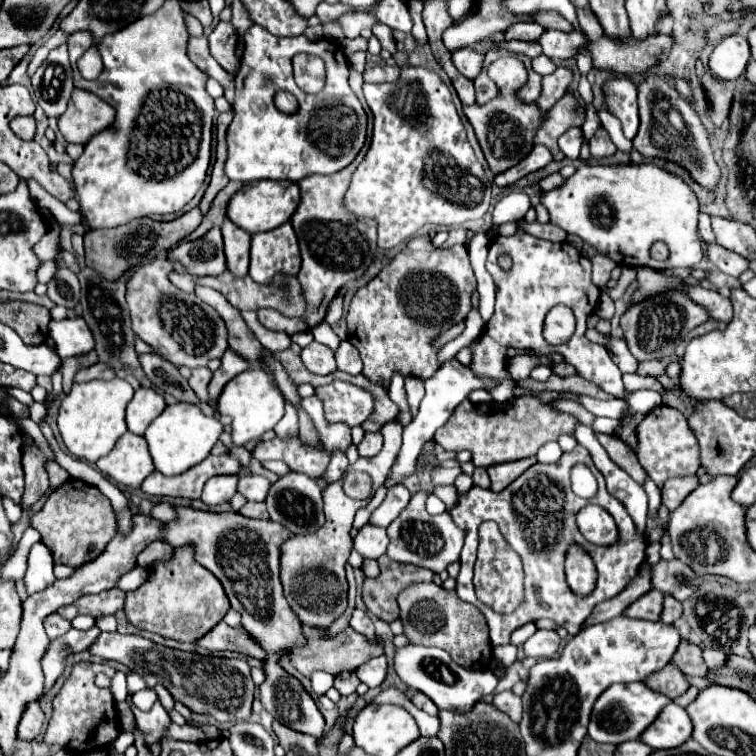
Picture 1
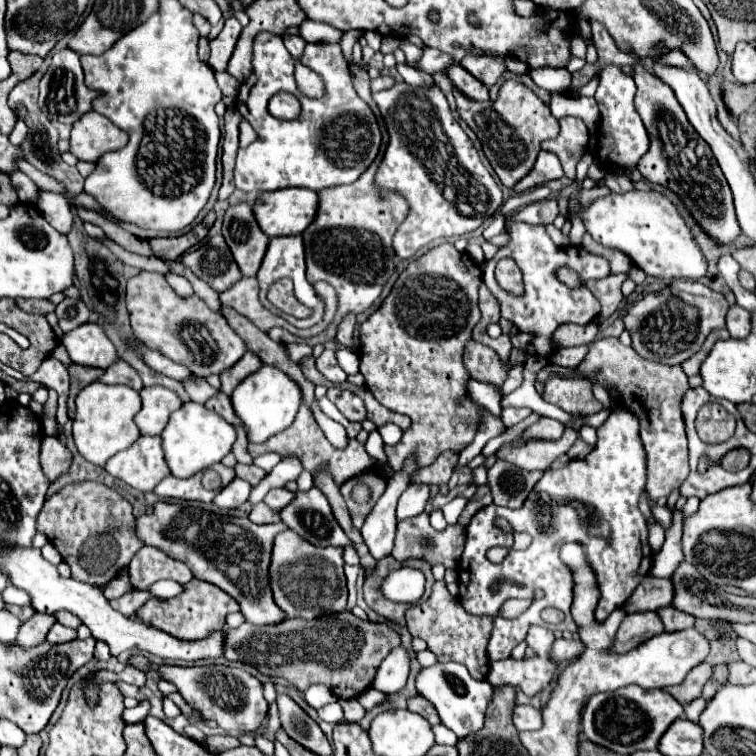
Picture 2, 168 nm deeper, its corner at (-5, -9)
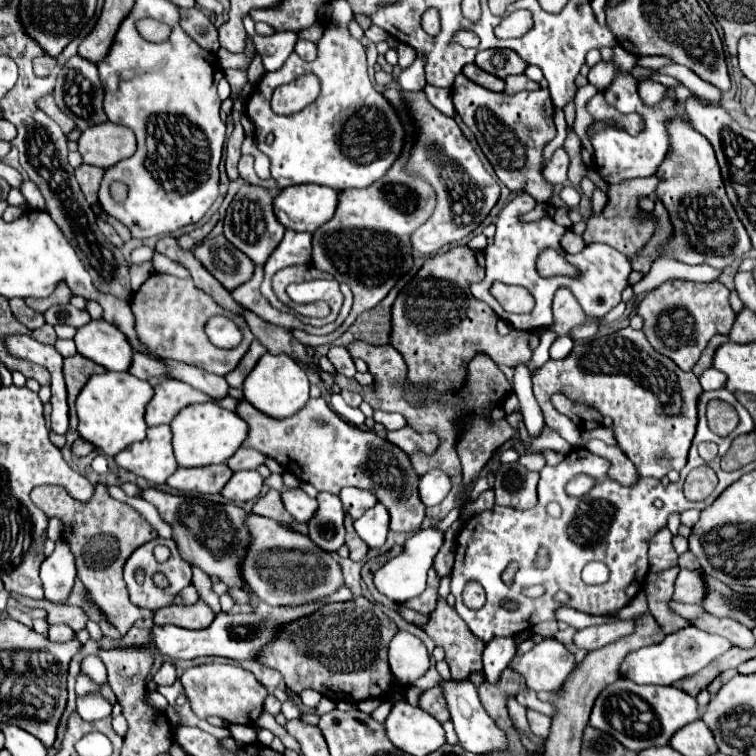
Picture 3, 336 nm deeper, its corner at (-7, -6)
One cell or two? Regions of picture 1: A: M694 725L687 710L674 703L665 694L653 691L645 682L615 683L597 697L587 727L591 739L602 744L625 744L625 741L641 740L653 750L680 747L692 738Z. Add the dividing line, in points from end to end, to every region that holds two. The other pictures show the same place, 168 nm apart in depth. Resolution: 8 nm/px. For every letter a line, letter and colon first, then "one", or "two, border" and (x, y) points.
A: two, border (672, 702), (669, 702), (640, 734), (640, 739)

